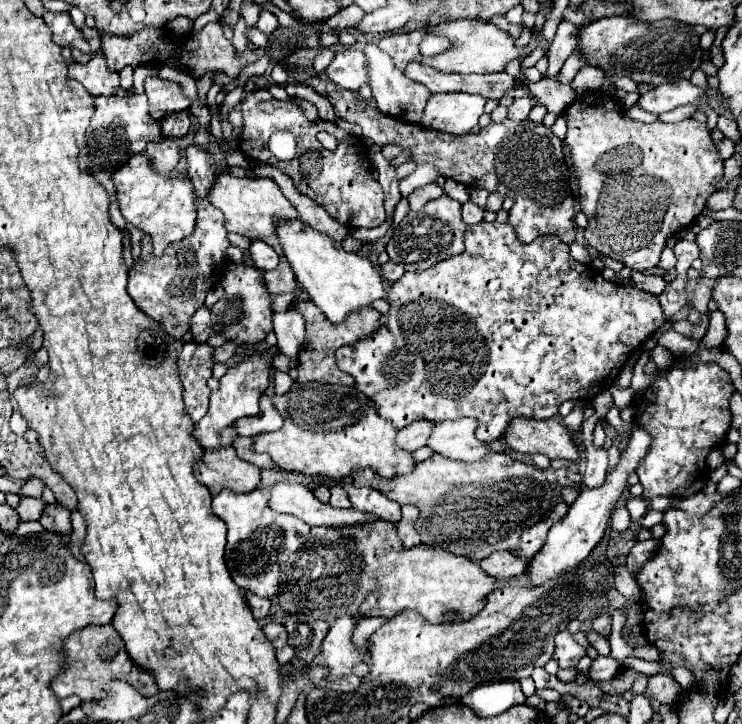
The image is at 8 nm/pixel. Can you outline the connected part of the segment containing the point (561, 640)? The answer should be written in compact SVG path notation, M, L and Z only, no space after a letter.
M563 630L555 636L553 660L559 664L559 668L573 668L573 666L577 666L577 662L583 656L585 656L585 648L579 646L567 630Z

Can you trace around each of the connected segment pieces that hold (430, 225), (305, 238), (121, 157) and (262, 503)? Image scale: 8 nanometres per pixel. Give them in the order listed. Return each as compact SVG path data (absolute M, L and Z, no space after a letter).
M443 194L437 200L427 202L419 212L409 212L401 224L393 230L391 240L387 242L387 254L393 262L403 264L405 270L419 272L429 270L437 262L461 254L465 250L463 246L463 234L467 226L461 220L461 204L447 194Z
M279 220L275 224L275 236L283 248L287 262L291 264L297 282L309 294L311 302L323 310L331 322L341 322L355 308L371 306L373 300L383 298L383 278L371 266L371 262L355 252L345 252L341 244L333 242L327 234L317 232L303 220Z
M135 94L135 96L109 96L109 98L95 98L95 114L91 118L91 124L87 128L85 144L79 150L79 168L87 174L91 174L99 184L103 184L109 190L111 200L109 206L110 220L121 230L127 232L127 222L123 218L119 204L113 192L113 180L115 168L121 168L133 154L145 152L145 146L153 140L161 138L161 126L157 120L153 120L147 112L147 96Z
M271 488L253 490L247 494L237 494L231 490L221 490L213 498L213 512L227 524L227 550L225 560L233 582L243 588L251 590L257 596L273 598L279 590L279 566L295 554L303 540L307 538L309 526L291 514L279 514L267 506Z

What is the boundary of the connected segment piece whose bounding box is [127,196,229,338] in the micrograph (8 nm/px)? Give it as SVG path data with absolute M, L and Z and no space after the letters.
M195 196L197 202L197 224L195 232L163 250L161 258L151 254L151 240L143 236L141 244L141 264L135 264L129 272L127 292L133 302L153 320L157 320L163 330L173 338L183 338L191 316L203 306L205 296L211 288L219 284L227 270L225 250L229 248L227 232L223 232L221 214L205 198Z

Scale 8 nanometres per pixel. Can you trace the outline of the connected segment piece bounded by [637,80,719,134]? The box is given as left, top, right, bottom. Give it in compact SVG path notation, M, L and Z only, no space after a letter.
M689 80L675 82L675 84L661 84L655 90L643 94L637 104L651 114L661 114L669 112L673 108L687 104L693 104L707 116L707 126L709 134L715 130L719 115L711 110L704 102L701 101L703 90L693 86Z

